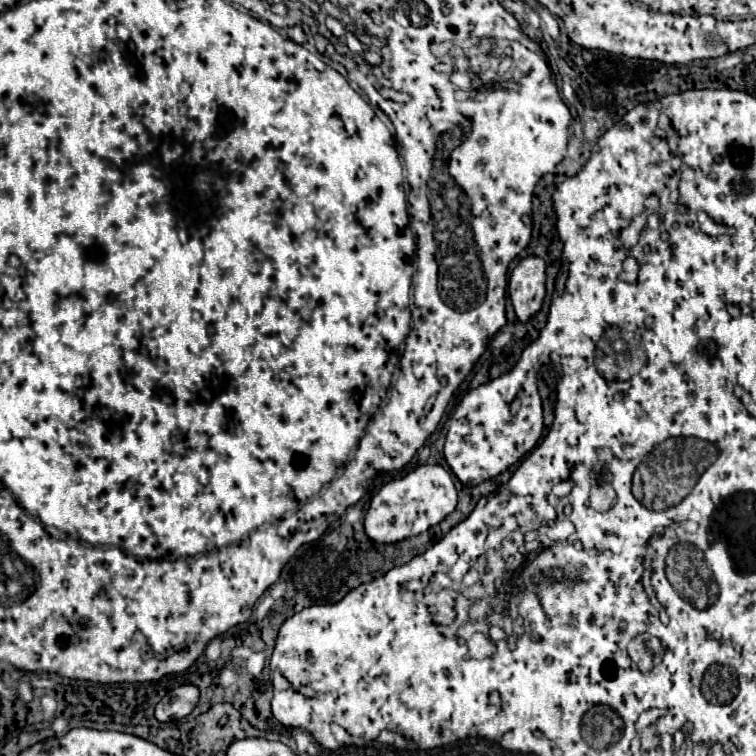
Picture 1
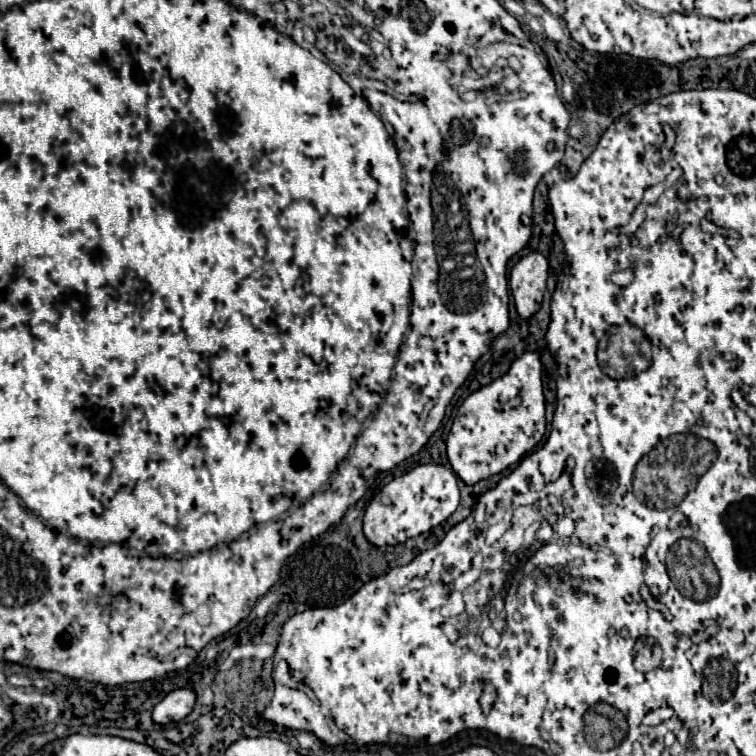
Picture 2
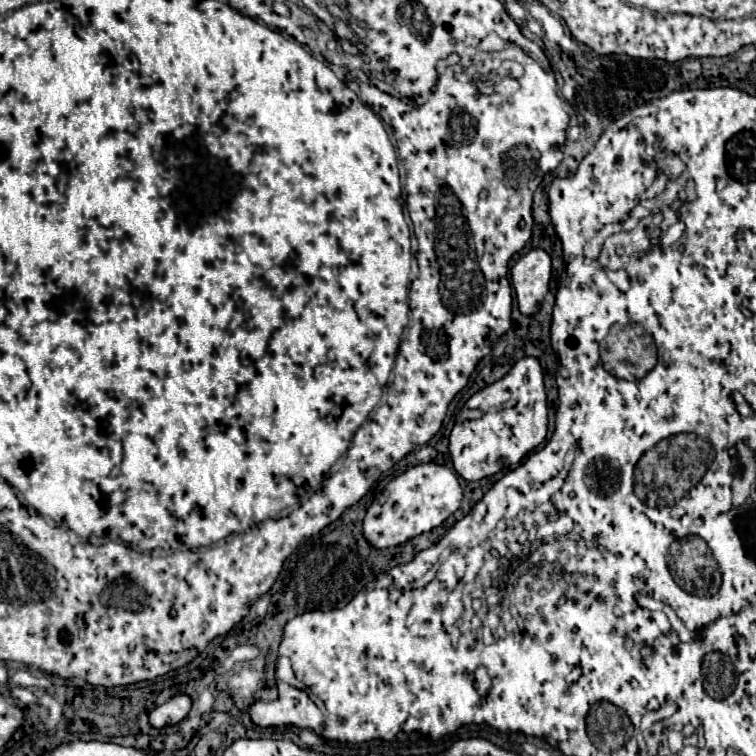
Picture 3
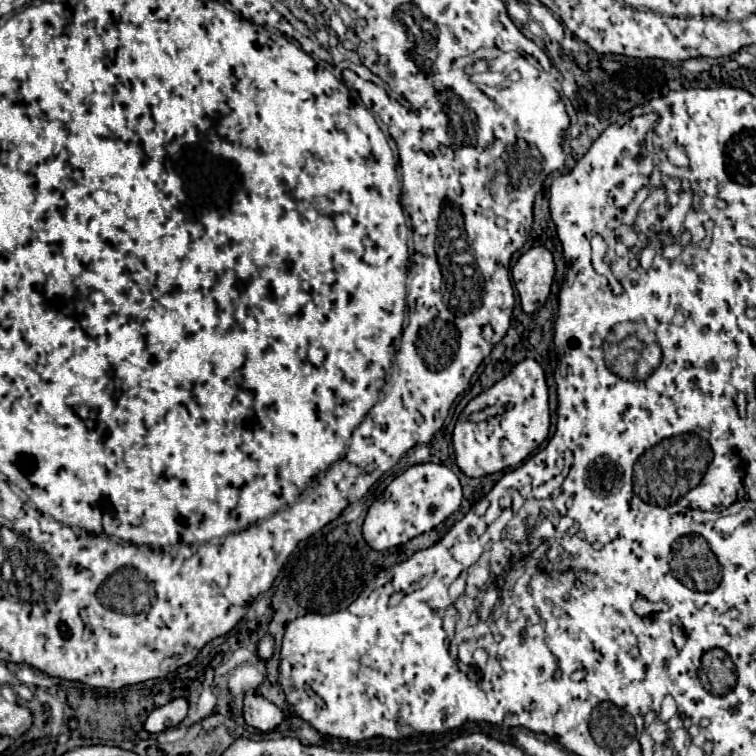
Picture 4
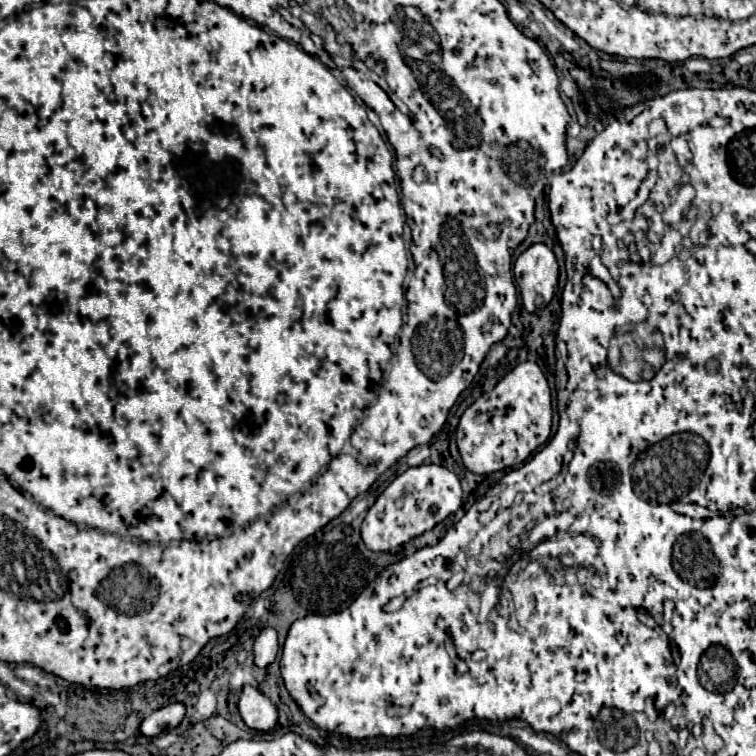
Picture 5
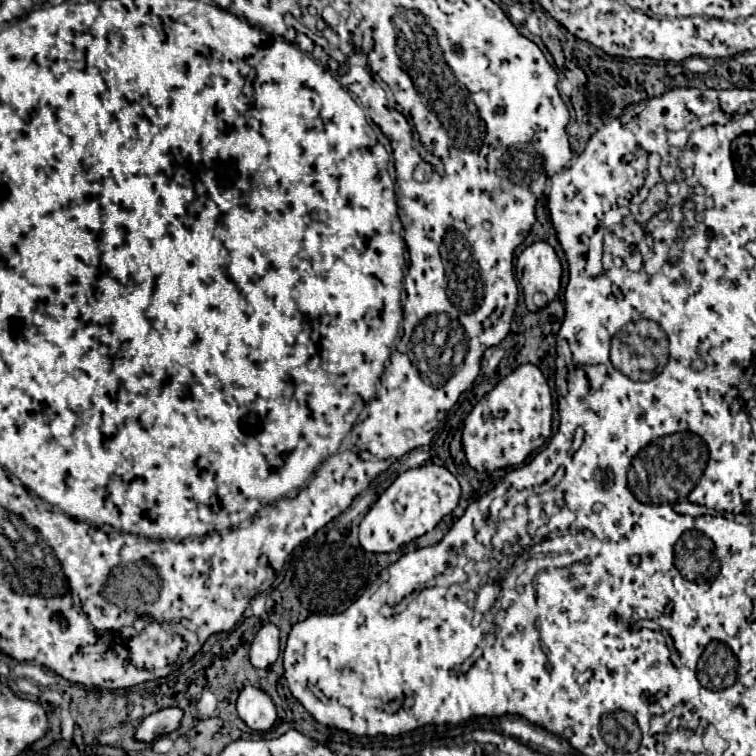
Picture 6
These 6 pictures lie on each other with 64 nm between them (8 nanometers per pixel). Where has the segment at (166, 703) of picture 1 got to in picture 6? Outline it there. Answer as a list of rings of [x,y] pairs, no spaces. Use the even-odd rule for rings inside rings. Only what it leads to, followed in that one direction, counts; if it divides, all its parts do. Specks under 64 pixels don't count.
[[[166,708],[166,710],[154,712],[140,722],[140,726],[136,730],[136,740],[138,742],[154,742],[156,738],[178,730],[180,720],[182,720],[180,708]]]

